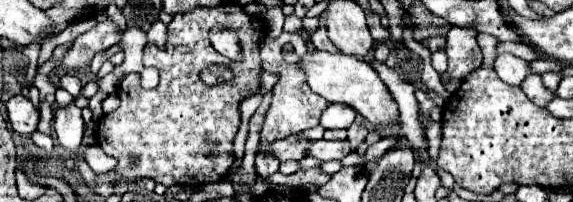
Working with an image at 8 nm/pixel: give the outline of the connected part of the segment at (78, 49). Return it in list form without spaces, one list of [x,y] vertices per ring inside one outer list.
[[[104,20],[102,24],[96,24],[92,30],[80,34],[72,42],[72,46],[64,52],[62,62],[56,68],[58,70],[76,70],[76,68],[88,66],[98,52],[104,52],[106,48],[118,44],[120,36],[122,36],[122,32],[118,32],[118,28],[110,20]]]

